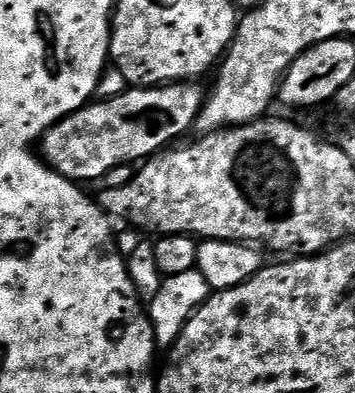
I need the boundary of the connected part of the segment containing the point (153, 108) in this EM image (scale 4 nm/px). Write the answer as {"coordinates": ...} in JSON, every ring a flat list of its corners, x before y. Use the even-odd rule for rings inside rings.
{"coordinates":[[180,81,177,83,165,83,157,87,132,86,120,95,114,95,112,99,92,101,81,110,73,112,60,123,54,123,43,134,41,140,42,158,48,166,57,173,61,173,67,179,84,181,83,179,99,179,102,175,110,173,114,167,123,167,126,163,138,164,146,161,152,155,172,146,178,135,189,132,195,126,195,118,201,113,205,102,205,91,199,88,195,81]]}

